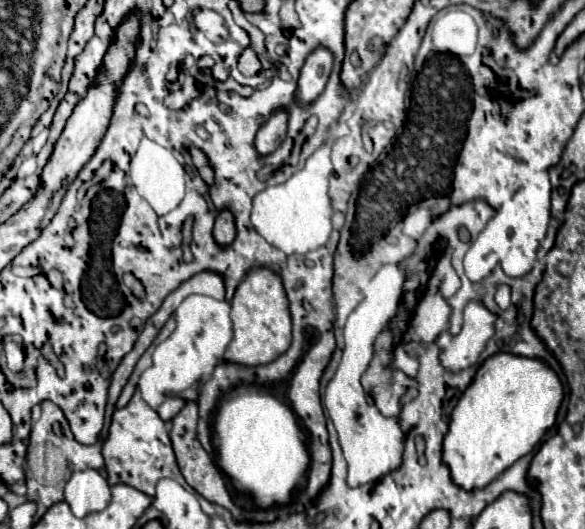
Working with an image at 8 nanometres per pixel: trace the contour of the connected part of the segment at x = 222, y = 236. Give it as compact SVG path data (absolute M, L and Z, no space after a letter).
M222 211L216 219L214 225L214 241L220 247L228 247L236 237L236 227L234 227L234 217L230 211Z

